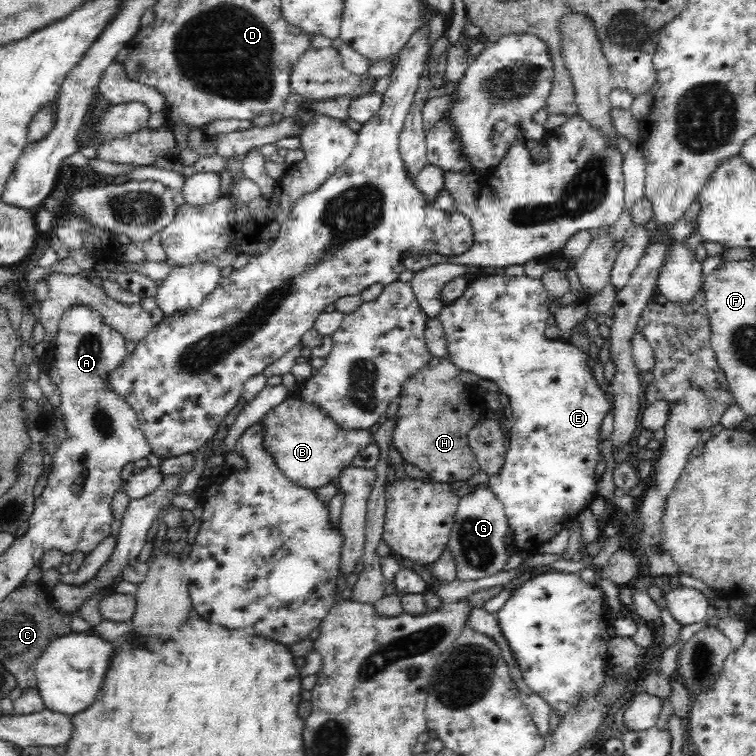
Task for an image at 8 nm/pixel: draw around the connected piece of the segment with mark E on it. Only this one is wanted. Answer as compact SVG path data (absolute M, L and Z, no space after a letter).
M505 273L490 274L474 277L474 279L469 277L464 292L452 304L445 305L437 317L448 343L449 360L460 370L466 370L466 372L472 372L472 374L476 374L480 378L496 382L499 390L502 390L506 396L509 396L509 405L513 414L512 419L515 421L512 427L510 446L506 450L505 462L501 472L490 477L487 483L491 486L492 493L496 495L498 501L504 506L506 518L508 519L508 530L510 529L513 532L511 545L514 545L516 551L535 552L545 542L556 536L568 523L576 519L576 516L582 510L589 508L590 504L596 499L600 479L600 477L596 478L596 465L601 457L598 450L600 424L602 424L602 418L612 408L612 398L606 396L598 388L594 376L586 368L586 353L580 351L578 347L572 346L569 342L556 342L556 340L548 340L548 338L544 337L544 330L547 327L546 320L553 312L554 307L555 302L549 296L541 278L532 278L525 274L520 276L511 276Z

